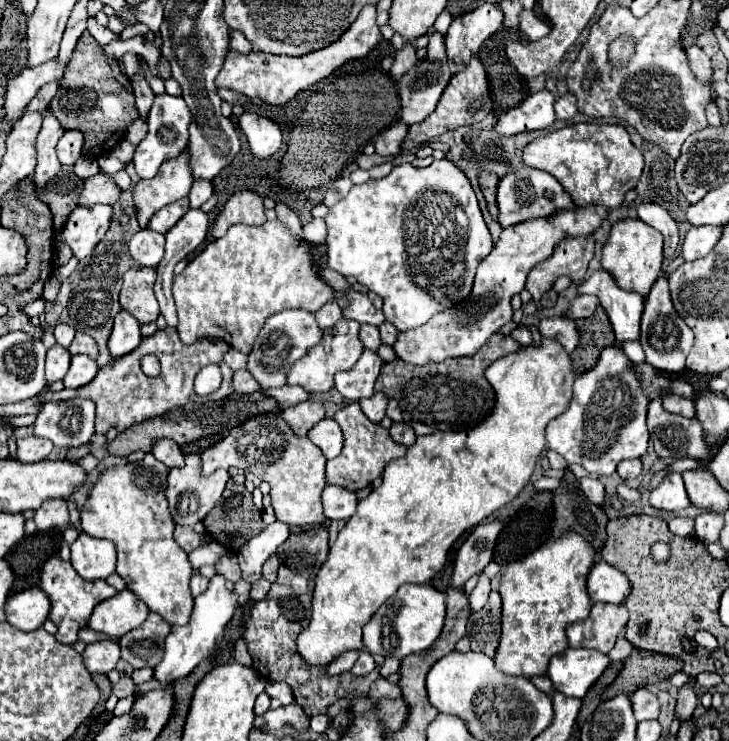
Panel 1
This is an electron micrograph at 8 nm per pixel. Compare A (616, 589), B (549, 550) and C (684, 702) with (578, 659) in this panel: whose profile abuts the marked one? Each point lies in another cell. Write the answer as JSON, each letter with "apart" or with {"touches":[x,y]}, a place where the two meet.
{"A":"apart","B":{"touches":[553,656]},"C":"apart"}

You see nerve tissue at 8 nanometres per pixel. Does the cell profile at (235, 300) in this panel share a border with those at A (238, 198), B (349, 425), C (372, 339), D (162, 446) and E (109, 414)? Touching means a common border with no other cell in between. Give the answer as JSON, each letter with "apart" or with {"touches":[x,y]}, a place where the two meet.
{"A":{"touches":[238,224]},"B":"apart","C":"apart","D":"apart","E":{"touches":[201,338]}}

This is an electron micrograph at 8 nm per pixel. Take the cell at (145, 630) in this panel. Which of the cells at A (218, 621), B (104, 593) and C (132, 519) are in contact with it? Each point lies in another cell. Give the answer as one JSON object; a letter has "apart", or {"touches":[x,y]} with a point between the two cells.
{"A":{"touches":[162,648]},"B":"apart","C":{"touches":[161,617]}}

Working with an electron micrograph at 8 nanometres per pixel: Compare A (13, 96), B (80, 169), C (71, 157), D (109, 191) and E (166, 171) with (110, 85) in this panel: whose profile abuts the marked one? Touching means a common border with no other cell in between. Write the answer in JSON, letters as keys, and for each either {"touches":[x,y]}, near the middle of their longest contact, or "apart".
{"A":{"touches":[64,71]},"B":{"touches":[89,156]},"C":{"touches":[83,137]},"D":"apart","E":"apart"}

